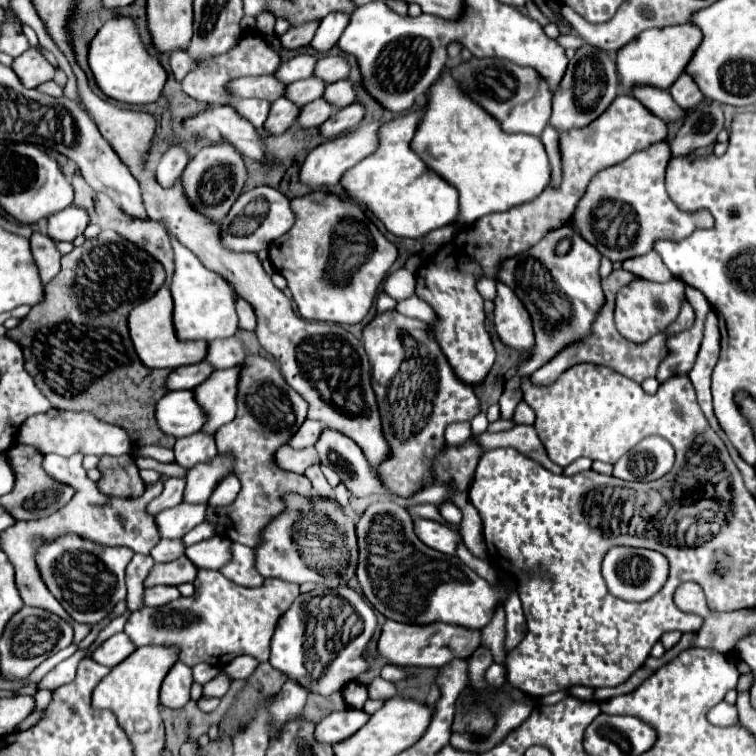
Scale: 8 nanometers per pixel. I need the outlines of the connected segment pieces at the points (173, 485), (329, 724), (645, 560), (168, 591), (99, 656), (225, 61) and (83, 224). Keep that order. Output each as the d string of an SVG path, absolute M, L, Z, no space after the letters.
M168 479L164 481L164 491L160 497L152 499L146 507L148 515L158 515L164 509L176 507L182 501L182 493L184 493L184 479Z
M344 709L344 711L332 711L328 717L324 717L316 725L316 739L324 743L338 743L346 737L354 735L362 725L366 725L370 715L360 709Z
M614 547L604 557L604 579L608 583L608 591L624 601L646 601L654 597L668 579L668 559L650 549L634 549L634 547Z
M158 585L158 587L150 587L144 591L144 603L148 607L162 607L178 597L180 597L180 591L170 585Z
M116 633L110 639L106 639L100 647L92 651L92 659L106 667L116 667L120 661L124 661L130 653L134 653L134 645L130 643L126 633Z
M244 33L238 47L234 47L234 51L228 51L226 55L220 55L218 59L210 59L210 63L206 63L206 67L196 65L184 77L182 89L204 105L230 105L232 97L226 95L224 83L228 83L230 79L236 79L236 77L244 77L244 75L272 75L276 71L278 63L280 63L280 55L268 47L268 43L264 41L262 35Z
M66 207L48 219L48 237L52 241L74 241L88 227L88 215L82 207Z

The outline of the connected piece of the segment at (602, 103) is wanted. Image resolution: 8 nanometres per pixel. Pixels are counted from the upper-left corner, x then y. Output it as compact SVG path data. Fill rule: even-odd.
M584 43L580 49L576 49L576 55L570 59L564 79L558 91L554 93L550 125L556 127L558 131L584 127L592 123L602 111L606 111L606 107L614 101L618 91L620 91L620 83L618 83L614 59L600 47Z

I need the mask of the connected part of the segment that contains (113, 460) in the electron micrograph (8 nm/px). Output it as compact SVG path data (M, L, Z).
M102 455L98 471L102 473L98 489L104 495L130 499L130 497L140 497L144 493L144 483L138 475L138 467L132 455L120 455L120 457Z

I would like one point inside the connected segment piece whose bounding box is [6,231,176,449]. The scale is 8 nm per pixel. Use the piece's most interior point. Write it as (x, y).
(83, 360)

